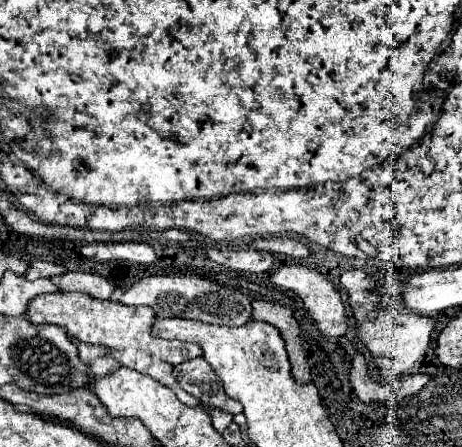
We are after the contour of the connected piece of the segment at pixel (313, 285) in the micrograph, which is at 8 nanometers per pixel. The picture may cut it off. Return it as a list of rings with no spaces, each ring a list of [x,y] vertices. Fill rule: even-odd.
[[[283,265],[279,267],[271,277],[271,283],[277,285],[279,289],[285,289],[285,291],[293,291],[305,305],[307,313],[313,317],[313,321],[317,323],[319,331],[325,335],[325,337],[341,337],[345,335],[347,331],[347,321],[345,321],[345,305],[341,301],[341,295],[339,291],[335,289],[335,285],[321,273],[309,269],[309,267],[303,267],[303,265]]]

